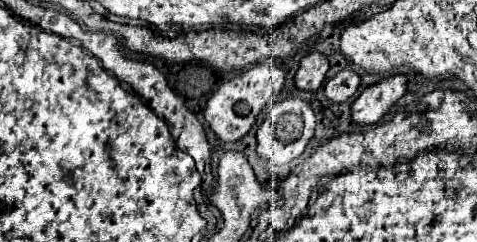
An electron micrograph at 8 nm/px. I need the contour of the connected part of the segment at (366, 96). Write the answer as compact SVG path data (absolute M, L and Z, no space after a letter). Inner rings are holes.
M390 75L364 89L352 105L352 119L366 125L378 123L382 115L406 93L406 83L408 79L404 75Z

